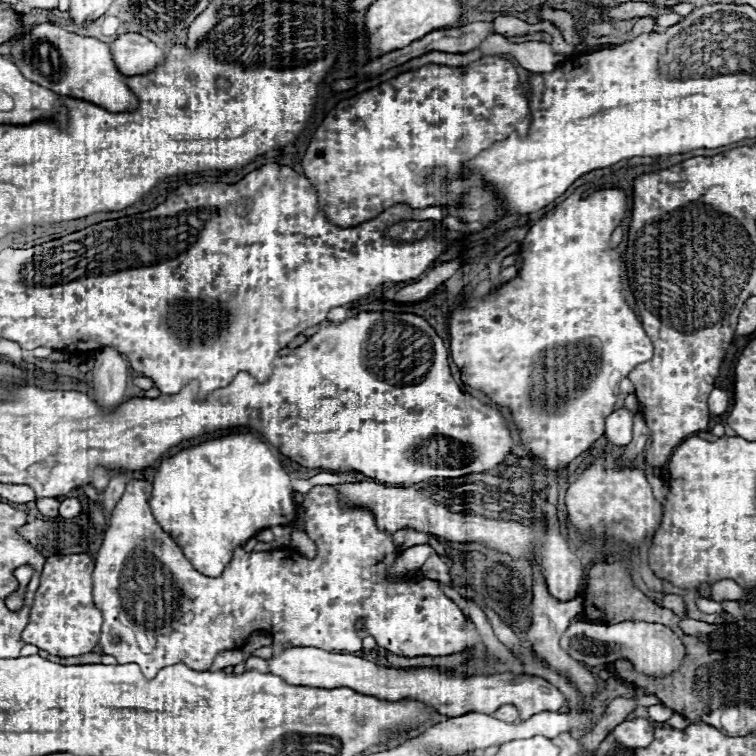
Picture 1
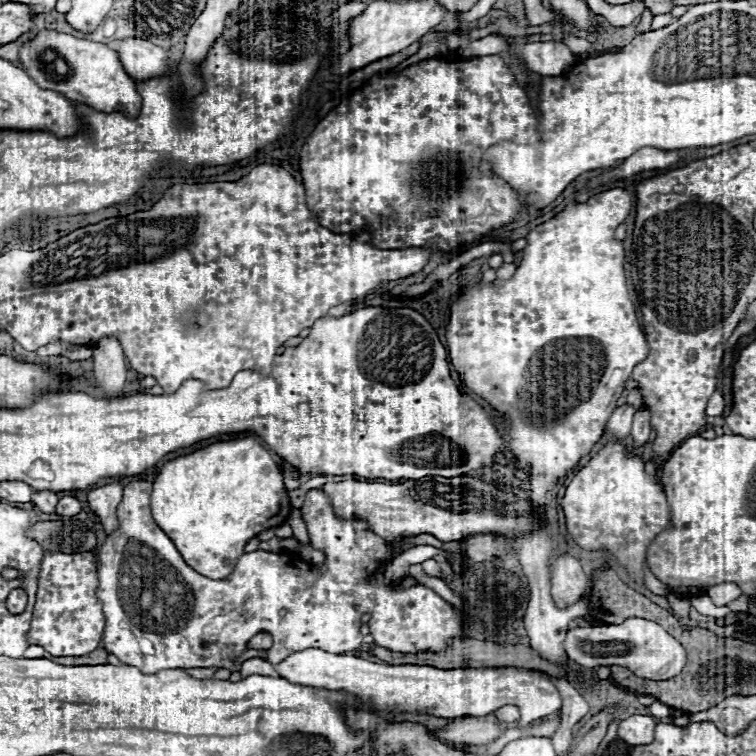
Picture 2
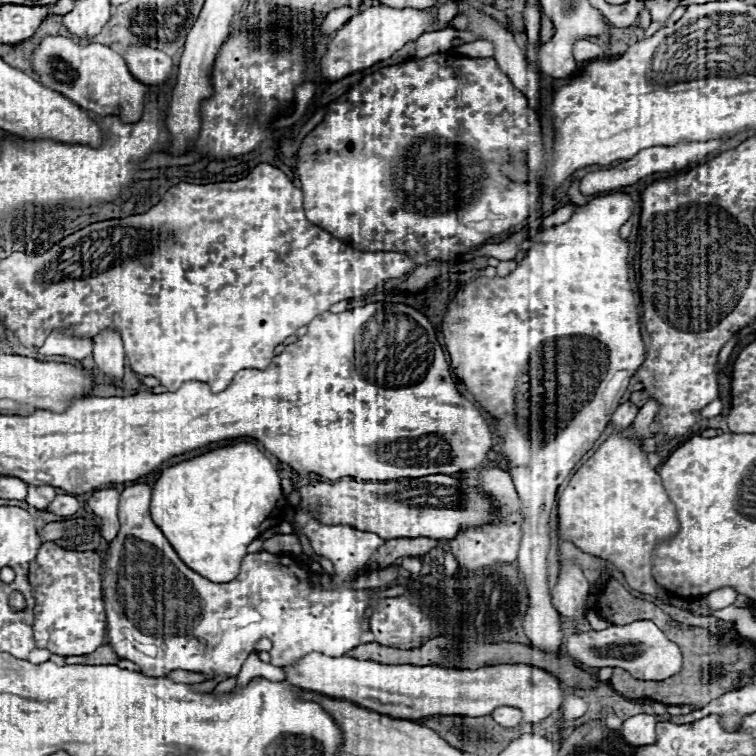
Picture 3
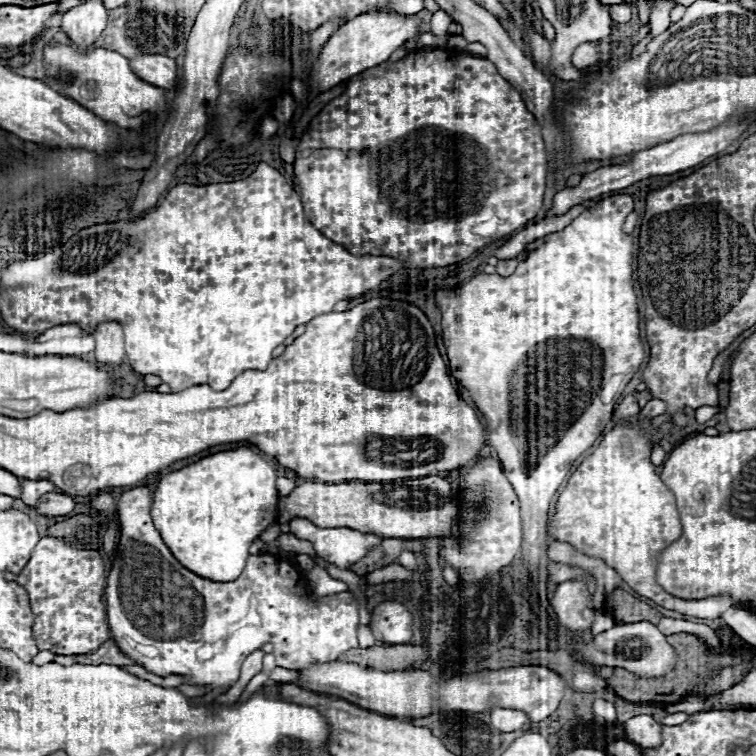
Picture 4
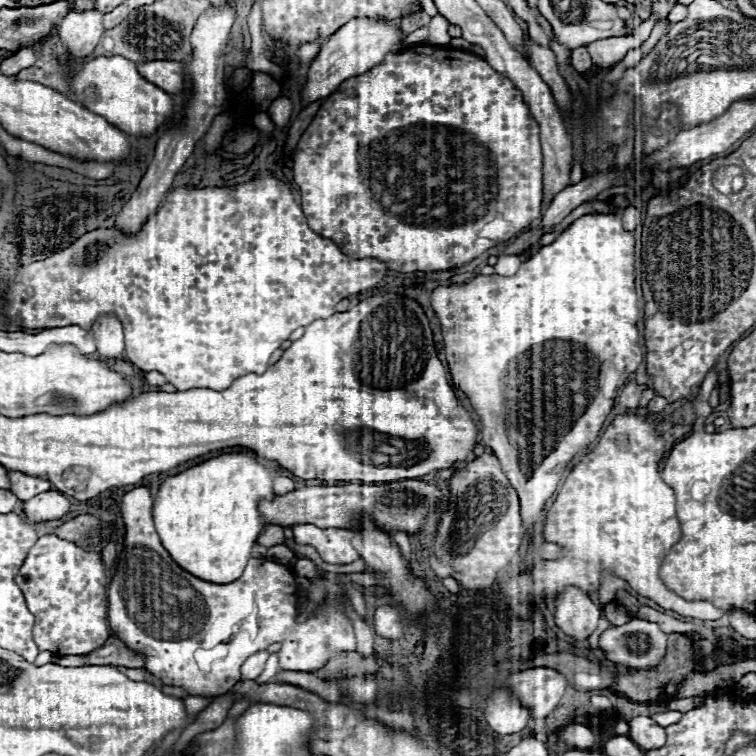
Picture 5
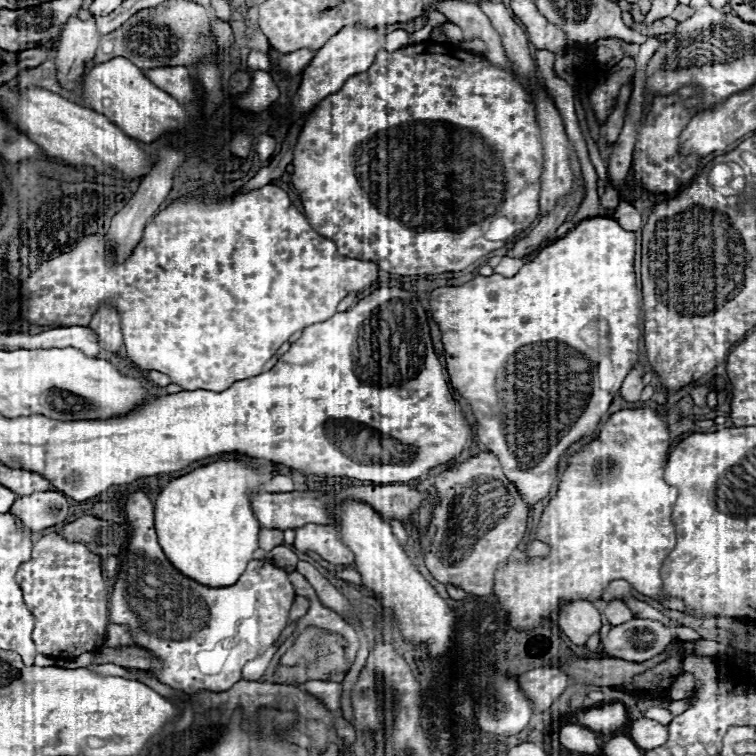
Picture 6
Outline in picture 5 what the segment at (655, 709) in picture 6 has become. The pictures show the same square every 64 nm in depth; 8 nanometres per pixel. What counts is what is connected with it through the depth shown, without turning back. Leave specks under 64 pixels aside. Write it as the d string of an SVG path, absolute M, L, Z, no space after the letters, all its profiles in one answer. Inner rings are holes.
M666 710L666 712L654 712L654 714L650 714L650 718L656 720L660 726L666 728L666 726L678 722L682 718L682 714L680 712L674 712L674 710Z

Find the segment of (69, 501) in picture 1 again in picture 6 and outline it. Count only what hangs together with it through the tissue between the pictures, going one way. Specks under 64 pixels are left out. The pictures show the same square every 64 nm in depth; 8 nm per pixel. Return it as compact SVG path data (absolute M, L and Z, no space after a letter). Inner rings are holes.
M58 490L34 492L28 496L18 496L12 504L12 514L22 528L30 532L42 532L44 528L66 520L68 500Z

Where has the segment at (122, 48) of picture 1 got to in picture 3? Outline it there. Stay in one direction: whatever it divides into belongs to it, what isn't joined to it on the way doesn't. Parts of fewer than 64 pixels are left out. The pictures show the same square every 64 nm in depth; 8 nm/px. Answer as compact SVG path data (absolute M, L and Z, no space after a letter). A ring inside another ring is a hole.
M132 46L124 52L130 72L148 86L162 86L172 74L172 58L156 48Z

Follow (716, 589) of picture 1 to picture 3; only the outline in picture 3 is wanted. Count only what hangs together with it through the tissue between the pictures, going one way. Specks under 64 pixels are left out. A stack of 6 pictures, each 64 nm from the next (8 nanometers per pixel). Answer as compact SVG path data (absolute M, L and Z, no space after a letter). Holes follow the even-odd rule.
M720 588L720 590L708 594L706 606L700 606L700 604L696 604L696 602L690 602L690 604L686 604L684 610L694 612L694 614L700 614L700 616L710 616L714 610L732 606L734 600L736 600L736 592L734 592L732 588Z

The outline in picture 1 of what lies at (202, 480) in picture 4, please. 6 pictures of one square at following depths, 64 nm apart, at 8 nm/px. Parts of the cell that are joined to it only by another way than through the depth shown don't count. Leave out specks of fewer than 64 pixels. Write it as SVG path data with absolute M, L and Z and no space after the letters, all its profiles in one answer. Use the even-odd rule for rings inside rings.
M230 434L162 460L154 476L150 508L156 522L178 542L192 566L206 576L220 576L234 550L264 528L290 526L292 548L306 558L318 554L314 542L294 528L296 506L282 462L266 442L252 434Z

